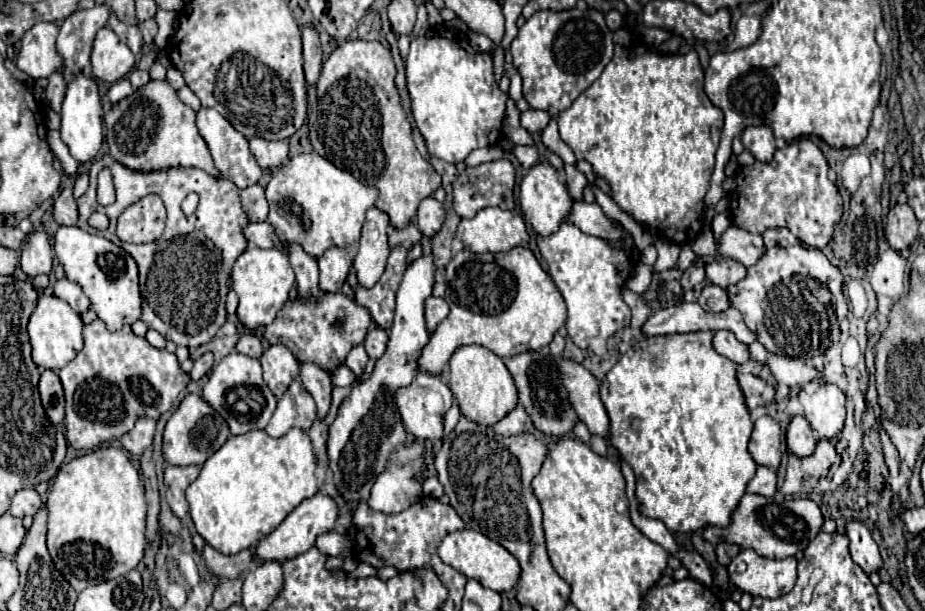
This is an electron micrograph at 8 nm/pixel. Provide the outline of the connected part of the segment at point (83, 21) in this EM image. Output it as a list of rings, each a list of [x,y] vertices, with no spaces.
[[[93,7],[75,11],[63,21],[57,37],[57,49],[59,55],[65,59],[61,69],[65,77],[71,77],[89,67],[95,35],[101,27],[107,27],[109,15],[111,7]]]

